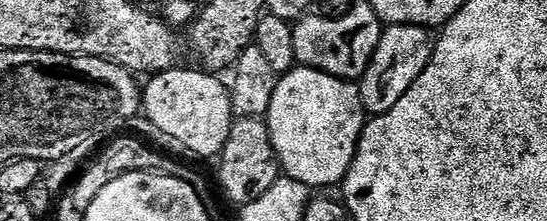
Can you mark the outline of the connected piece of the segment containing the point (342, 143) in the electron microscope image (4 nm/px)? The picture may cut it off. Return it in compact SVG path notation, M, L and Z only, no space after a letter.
M296 65L295 69L289 71L289 73L282 75L276 81L275 91L272 94L272 103L269 104L269 108L265 115L265 121L269 132L271 133L271 143L275 149L275 154L279 157L279 165L282 173L286 177L293 180L301 180L301 184L312 188L318 188L318 186L335 186L338 187L346 178L349 168L353 164L353 160L356 158L359 152L359 137L365 133L365 127L369 122L369 115L366 110L363 109L363 101L361 100L361 92L358 85L354 81L338 78L337 76L329 76L325 72L320 70L314 70L308 66Z

